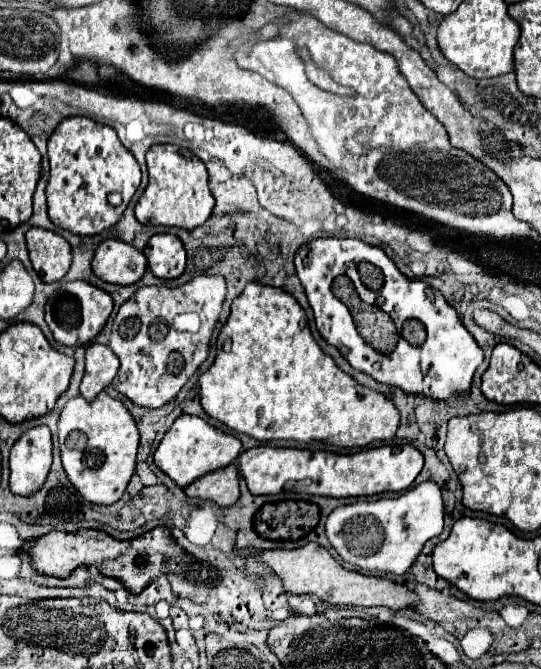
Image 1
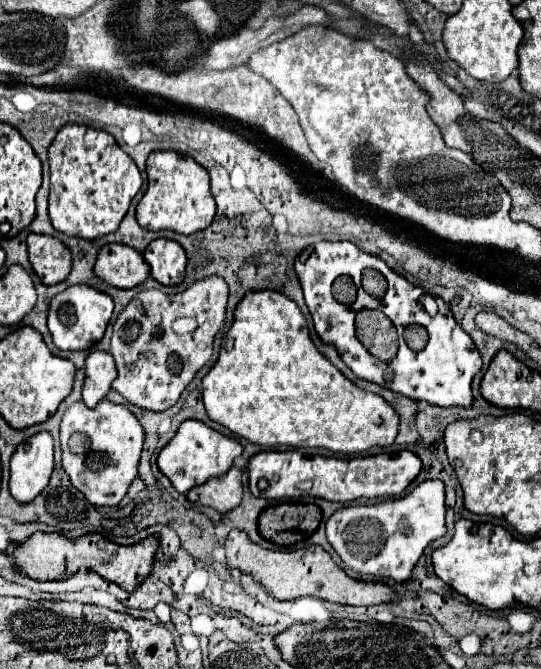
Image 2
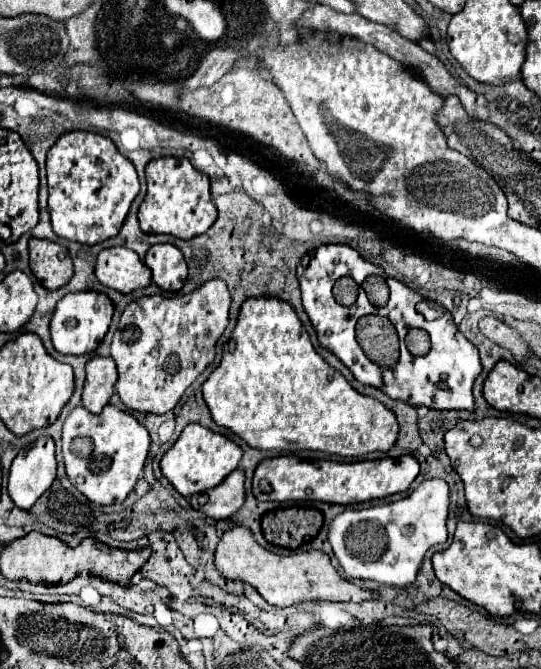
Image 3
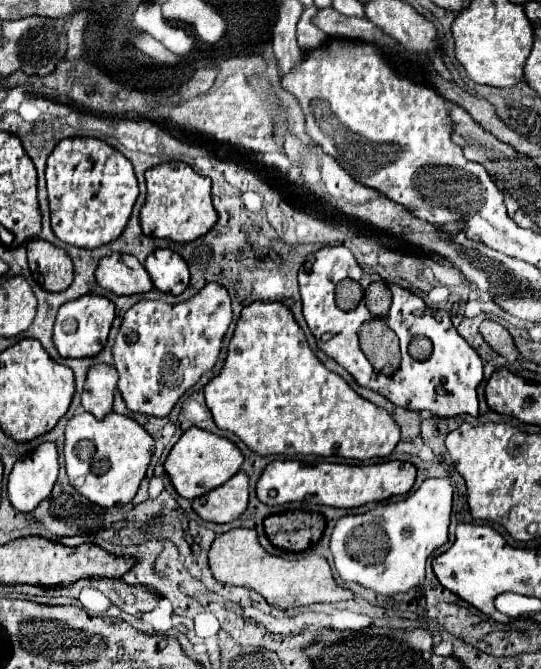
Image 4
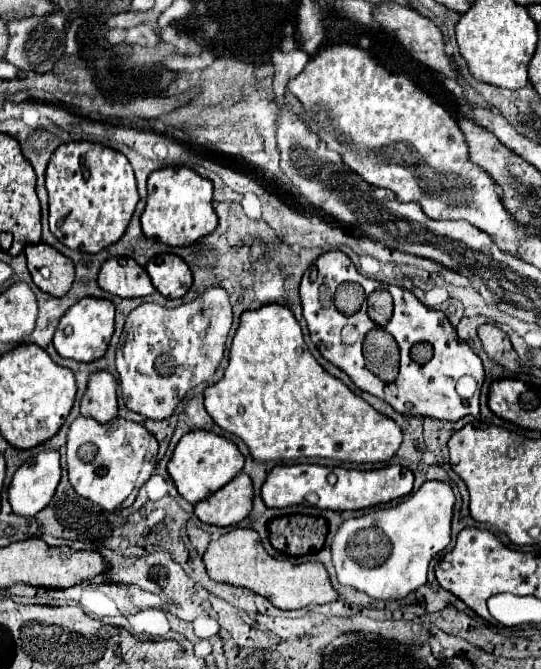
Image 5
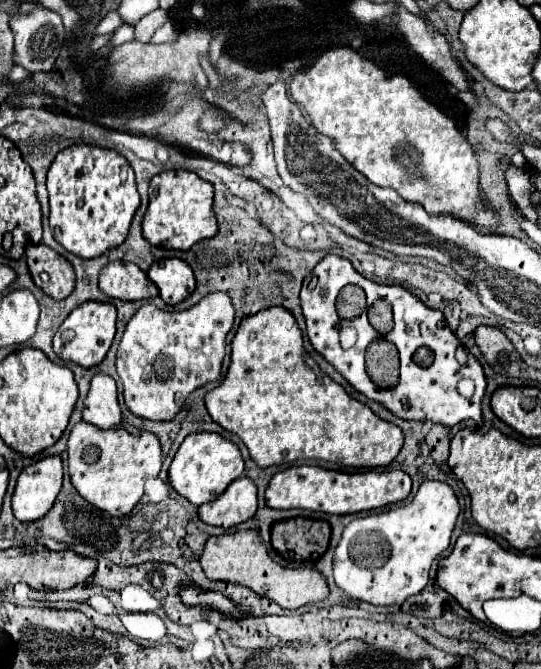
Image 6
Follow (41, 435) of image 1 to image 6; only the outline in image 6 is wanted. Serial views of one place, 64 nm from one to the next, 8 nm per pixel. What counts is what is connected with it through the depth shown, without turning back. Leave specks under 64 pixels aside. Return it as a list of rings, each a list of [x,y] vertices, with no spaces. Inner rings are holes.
[[[46,456],[24,468],[12,494],[12,510],[20,522],[42,518],[54,504],[62,486],[60,456]]]

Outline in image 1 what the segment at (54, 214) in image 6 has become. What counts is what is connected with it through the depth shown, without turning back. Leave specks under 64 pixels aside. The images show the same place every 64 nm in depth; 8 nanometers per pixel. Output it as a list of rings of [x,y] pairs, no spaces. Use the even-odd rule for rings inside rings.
[[[68,116],[56,126],[48,140],[48,156],[48,216],[58,228],[80,236],[98,234],[104,228],[114,226],[140,186],[140,166],[132,152],[122,146],[116,130],[86,116]],[[112,192],[120,192],[120,206],[112,206],[108,202],[108,194]]]

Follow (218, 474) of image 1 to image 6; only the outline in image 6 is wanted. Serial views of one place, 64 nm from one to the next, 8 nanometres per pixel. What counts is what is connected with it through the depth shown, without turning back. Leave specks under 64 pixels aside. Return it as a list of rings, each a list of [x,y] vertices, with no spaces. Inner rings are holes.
[[[240,476],[216,500],[202,504],[198,508],[198,516],[204,524],[232,528],[252,518],[256,514],[256,506],[258,502],[254,482],[246,476]]]

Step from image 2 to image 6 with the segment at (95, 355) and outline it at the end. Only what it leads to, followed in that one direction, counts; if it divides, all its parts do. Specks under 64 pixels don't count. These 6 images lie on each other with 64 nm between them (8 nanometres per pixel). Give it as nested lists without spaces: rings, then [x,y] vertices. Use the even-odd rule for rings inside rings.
[[[96,374],[90,382],[90,392],[84,400],[84,420],[108,430],[120,424],[120,406],[116,394],[116,382],[108,374]]]

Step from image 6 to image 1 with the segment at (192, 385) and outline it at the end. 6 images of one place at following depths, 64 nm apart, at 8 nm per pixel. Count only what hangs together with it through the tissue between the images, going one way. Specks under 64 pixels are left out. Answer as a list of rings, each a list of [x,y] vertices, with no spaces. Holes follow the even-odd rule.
[[[196,276],[178,288],[168,288],[164,284],[138,288],[136,294],[120,306],[112,324],[110,348],[120,358],[120,370],[114,376],[112,386],[136,406],[160,408],[170,402],[208,358],[210,336],[218,324],[224,298],[224,276]],[[184,312],[200,314],[202,326],[198,334],[176,332],[172,326],[174,318]]]

